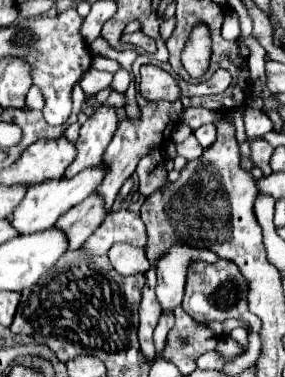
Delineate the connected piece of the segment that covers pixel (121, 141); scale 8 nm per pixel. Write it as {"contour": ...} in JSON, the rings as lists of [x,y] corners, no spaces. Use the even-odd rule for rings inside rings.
{"contour":[[[139,55],[138,58],[132,64],[132,74],[136,83],[138,106],[140,106],[140,118],[132,120],[132,118],[124,118],[120,124],[118,124],[118,130],[114,134],[114,138],[110,140],[108,148],[106,148],[106,154],[104,154],[104,162],[108,166],[108,172],[106,172],[106,178],[102,182],[102,186],[98,186],[98,194],[102,194],[106,198],[106,210],[110,210],[116,194],[120,192],[120,186],[124,184],[124,180],[128,176],[134,174],[140,158],[144,154],[150,154],[154,150],[154,146],[158,146],[160,142],[164,144],[168,138],[166,134],[172,132],[174,124],[180,124],[180,116],[184,112],[184,106],[180,100],[176,102],[166,102],[166,100],[160,100],[160,102],[152,102],[152,100],[146,100],[142,98],[138,90],[138,81],[140,75],[140,67],[149,64],[149,57],[147,55]]]}

